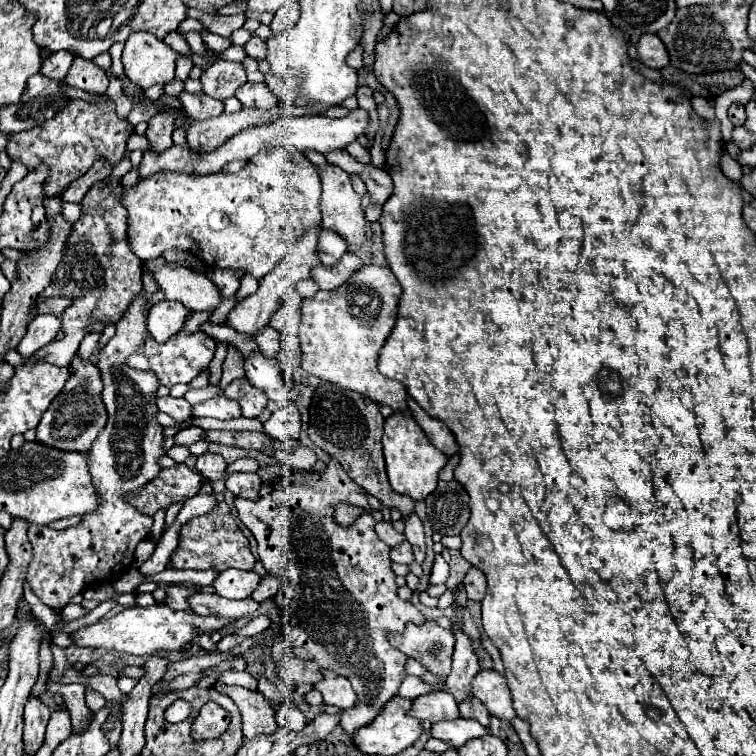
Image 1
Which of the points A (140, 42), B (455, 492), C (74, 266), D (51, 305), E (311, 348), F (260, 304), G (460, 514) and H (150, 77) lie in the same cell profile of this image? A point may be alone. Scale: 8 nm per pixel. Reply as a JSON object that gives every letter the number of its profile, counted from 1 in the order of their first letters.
{"A":1,"B":2,"C":3,"D":4,"E":5,"F":6,"G":2,"H":1}

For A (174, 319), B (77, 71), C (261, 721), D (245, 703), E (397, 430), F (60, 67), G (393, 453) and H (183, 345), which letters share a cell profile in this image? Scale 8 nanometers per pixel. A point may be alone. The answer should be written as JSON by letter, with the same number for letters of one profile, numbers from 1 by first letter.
{"A":1,"B":2,"C":3,"D":3,"E":4,"F":5,"G":4,"H":6}

